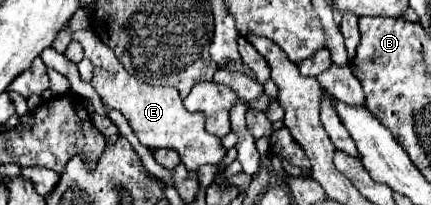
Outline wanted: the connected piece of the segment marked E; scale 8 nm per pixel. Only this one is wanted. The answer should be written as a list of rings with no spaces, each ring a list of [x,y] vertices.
[[[92,27],[78,30],[72,40],[78,41],[84,50],[84,56],[93,63],[93,79],[91,85],[111,109],[119,111],[127,123],[131,125],[133,133],[139,137],[141,145],[149,149],[173,149],[179,153],[181,163],[187,171],[197,171],[201,165],[219,165],[225,157],[225,147],[221,145],[219,137],[205,133],[203,115],[189,113],[177,89],[173,87],[151,87],[147,83],[139,83],[133,75],[129,75],[123,65],[115,57],[113,49],[107,47],[99,38]]]

